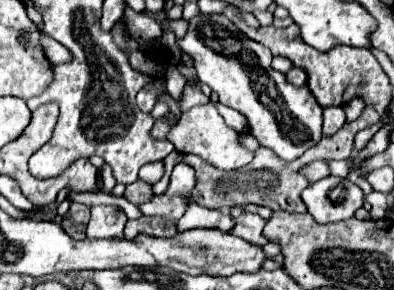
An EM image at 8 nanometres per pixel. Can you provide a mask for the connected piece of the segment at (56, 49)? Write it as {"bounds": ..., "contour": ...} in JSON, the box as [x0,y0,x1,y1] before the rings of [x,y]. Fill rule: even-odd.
{"bounds":[41,34,71,64],"contour":[[[47,34],[41,36],[41,46],[43,46],[43,56],[51,60],[51,64],[61,64],[71,60],[71,54],[67,52],[67,48],[63,48],[57,40],[51,40]]]}

